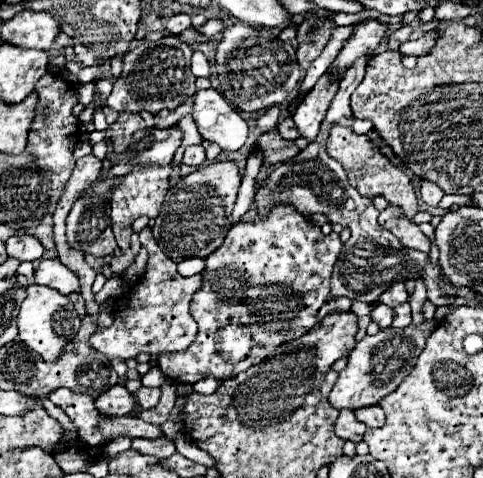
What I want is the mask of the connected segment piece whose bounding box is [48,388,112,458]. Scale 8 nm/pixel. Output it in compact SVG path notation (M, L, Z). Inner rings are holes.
M58 388L58 392L48 396L56 406L60 406L68 418L74 422L80 440L88 446L90 458L96 458L96 450L102 448L104 444L108 444L112 438L106 438L100 432L98 426L98 418L102 416L96 406L94 406L94 398L92 396L84 396L84 394L74 394L68 388Z

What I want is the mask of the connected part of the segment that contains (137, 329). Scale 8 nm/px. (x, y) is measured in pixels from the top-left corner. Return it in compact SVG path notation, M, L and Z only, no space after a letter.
M144 228L140 232L140 242L150 254L146 274L140 286L136 286L128 296L120 300L120 308L116 310L114 324L110 328L98 328L96 334L92 334L90 338L92 346L98 352L102 352L106 358L120 356L128 360L140 352L148 352L148 354L180 352L186 350L196 336L196 322L190 316L188 306L192 296L202 286L202 276L200 274L192 278L178 276L176 264L158 248L150 228Z

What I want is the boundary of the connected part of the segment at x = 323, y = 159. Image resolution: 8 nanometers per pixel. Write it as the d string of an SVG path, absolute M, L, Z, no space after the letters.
M324 120L320 126L320 132L318 132L320 136L316 138L318 144L316 142L308 144L308 148L304 150L304 154L310 158L306 158L306 160L296 158L296 160L284 162L268 176L268 180L256 192L258 214L260 216L270 214L272 202L282 200L282 202L290 204L294 210L302 212L304 216L326 214L330 218L330 222L338 222L352 230L352 238L346 242L348 254L342 254L344 258L338 258L336 266L332 270L332 278L330 278L332 296L346 296L350 300L360 300L360 302L372 304L392 284L422 278L426 284L428 300L432 304L436 304L436 306L454 304L454 296L442 292L438 286L440 280L444 280L440 264L432 262L430 254L404 248L394 234L384 230L378 224L380 212L374 208L372 200L354 192L354 188L350 188L350 184L346 180L344 168L326 154L326 140L328 140L330 128L332 128L332 124L328 120Z

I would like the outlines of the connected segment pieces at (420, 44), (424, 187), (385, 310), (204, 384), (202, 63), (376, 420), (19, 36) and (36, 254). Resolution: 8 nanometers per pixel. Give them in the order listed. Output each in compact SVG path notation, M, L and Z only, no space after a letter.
M428 32L428 34L424 34L424 36L418 38L418 40L404 42L404 44L400 46L400 52L402 52L402 54L422 56L422 54L426 54L434 44L436 44L436 34L434 34L434 32Z
M422 180L422 184L420 184L420 198L431 207L437 207L438 202L442 200L442 196L445 193L434 184L434 182L428 182L428 180Z
M376 302L370 318L372 318L372 322L376 322L380 328L390 328L390 324L392 324L392 308L386 306L386 304Z
M208 376L200 382L196 382L192 388L194 388L194 392L200 392L200 394L212 394L216 388L220 388L220 384L222 384L222 380L218 380L214 376Z
M194 52L192 54L192 74L196 78L208 78L210 76L210 66L208 66L208 58L202 52Z
M374 406L374 408L362 408L356 414L356 420L358 422L364 422L368 428L378 428L384 424L384 412L380 406Z
M30 8L2 24L2 40L18 48L48 50L58 34L60 24L48 12L34 12Z
M12 236L8 242L6 242L6 250L8 250L8 256L10 258L16 258L16 260L40 260L42 254L44 254L44 248L42 244L34 238L34 236Z

